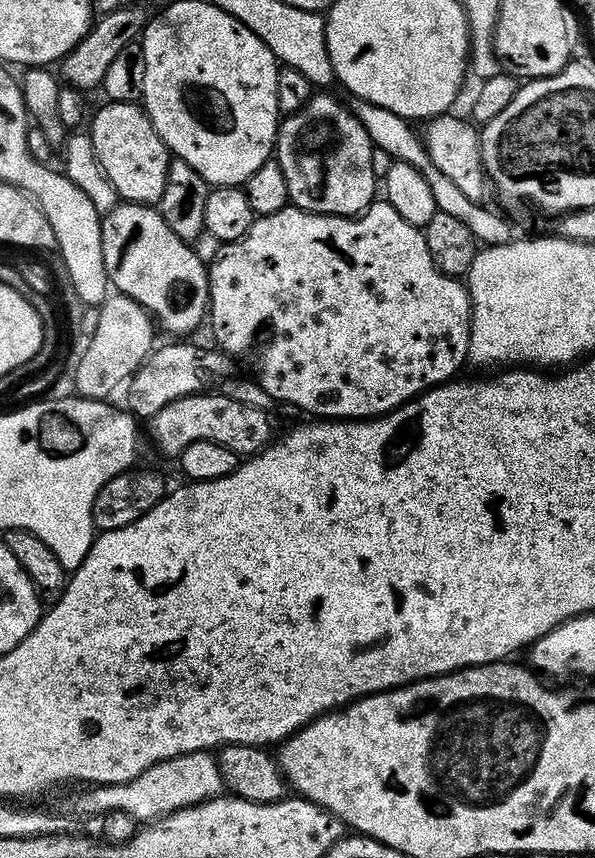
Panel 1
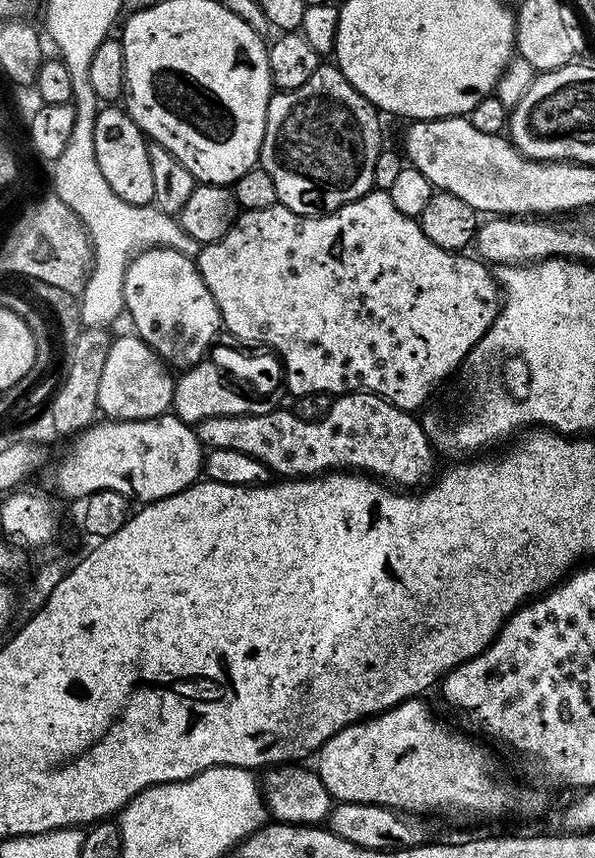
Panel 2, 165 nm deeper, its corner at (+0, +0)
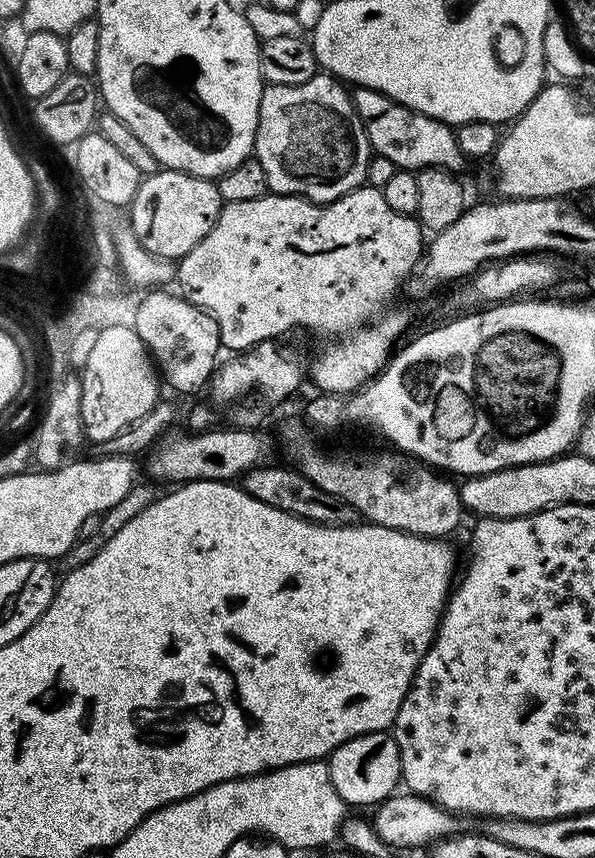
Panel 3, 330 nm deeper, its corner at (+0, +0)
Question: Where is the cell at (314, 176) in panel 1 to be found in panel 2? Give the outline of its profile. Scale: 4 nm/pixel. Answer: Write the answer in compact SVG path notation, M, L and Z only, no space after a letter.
M332 62L321 63L307 82L294 90L273 91L268 103L266 134L259 167L274 178L276 198L284 207L301 214L327 214L365 196L374 188L374 162L382 151L377 109L340 73Z

